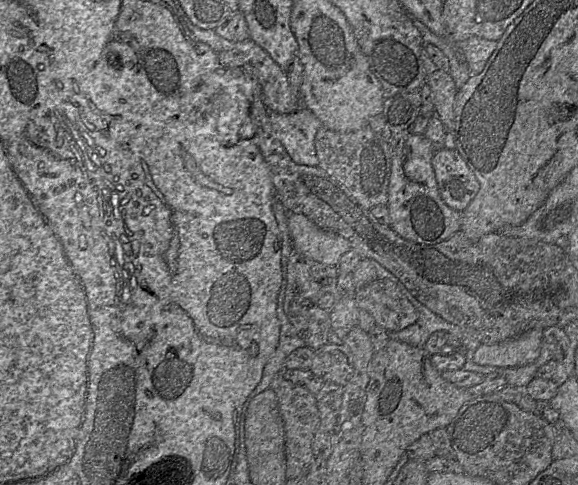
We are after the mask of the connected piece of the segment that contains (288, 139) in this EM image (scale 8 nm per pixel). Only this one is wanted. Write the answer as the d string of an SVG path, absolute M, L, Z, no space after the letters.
M305 107L290 114L277 114L267 109L272 136L279 140L293 162L318 166L315 136L322 126L320 120Z

